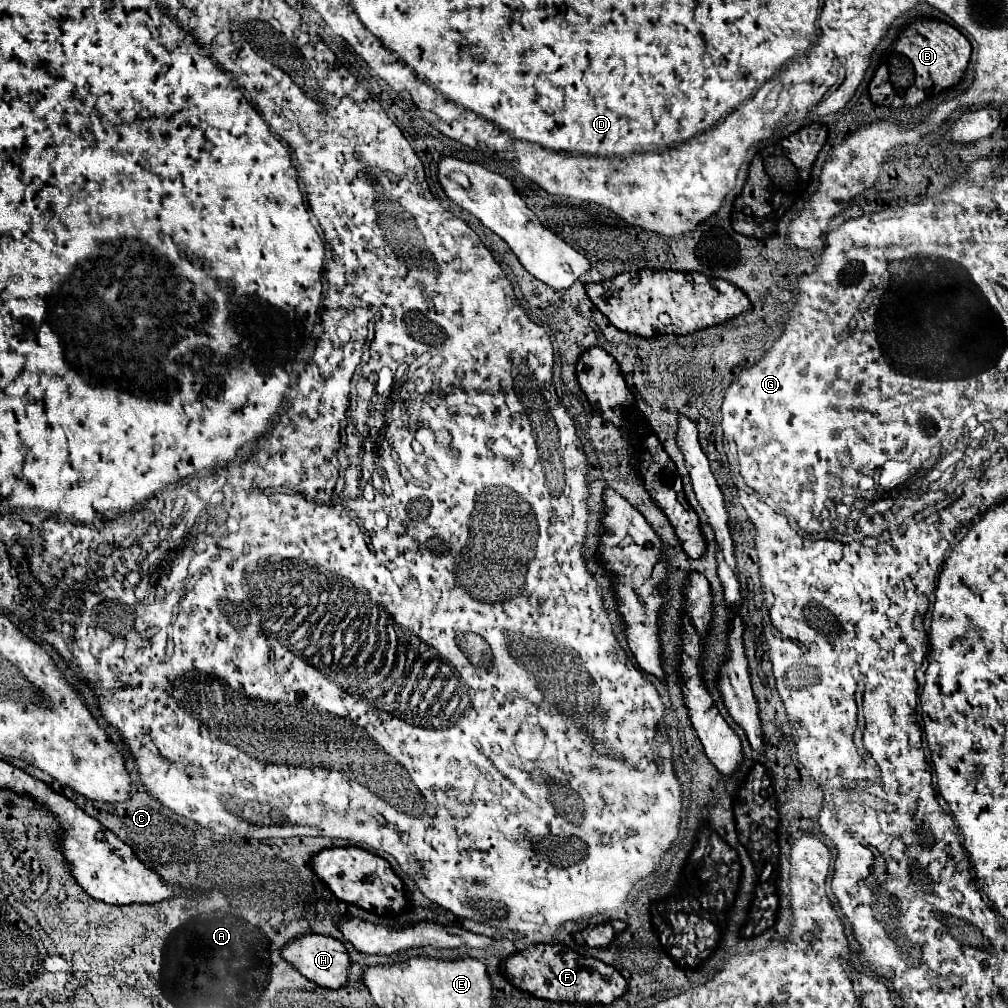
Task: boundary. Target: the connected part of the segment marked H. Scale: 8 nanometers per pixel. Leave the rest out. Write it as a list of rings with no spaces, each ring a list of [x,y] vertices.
[[[310,934],[310,936],[302,936],[294,942],[290,942],[284,950],[282,956],[300,972],[304,974],[308,980],[312,980],[314,984],[322,986],[322,988],[330,988],[330,990],[338,990],[342,988],[342,984],[346,984],[346,976],[350,970],[350,956],[346,946],[330,936],[322,936],[322,934]]]

